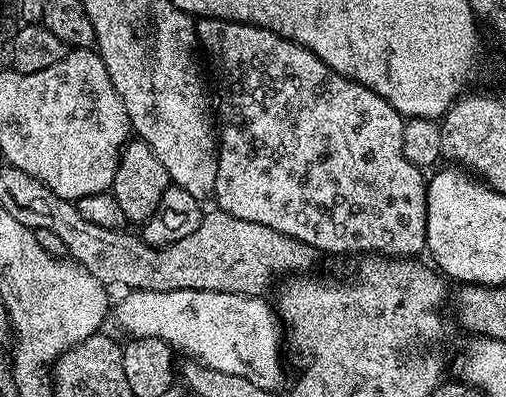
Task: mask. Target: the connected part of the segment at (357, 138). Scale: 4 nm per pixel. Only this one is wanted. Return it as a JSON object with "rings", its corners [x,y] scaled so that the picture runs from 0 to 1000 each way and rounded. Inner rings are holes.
{"rings":[[[403,43],[389,55],[391,113],[407,121],[407,134],[415,141],[415,164],[423,171],[423,194],[431,202],[431,244],[427,234],[427,285],[439,292],[439,315],[435,305],[435,353],[427,365],[427,393],[431,401],[431,428],[427,431],[427,471],[423,474],[421,504],[431,506],[429,524],[451,542],[466,542],[466,552],[490,552],[490,562],[514,562],[522,572],[538,572],[538,582],[553,582],[561,592],[569,592],[577,602],[597,607],[605,617],[613,617],[623,632],[636,627],[644,637],[708,637],[706,642],[753,642],[757,647],[792,647],[796,652],[818,652],[828,645],[842,625],[842,458],[836,428],[824,426],[814,411],[806,411],[804,393],[798,390],[798,297],[794,287],[783,280],[783,270],[775,270],[775,259],[767,259],[759,249],[751,249],[751,239],[743,239],[743,229],[735,229],[727,219],[719,219],[708,204],[688,199],[680,189],[672,189],[664,179],[656,179],[656,169],[648,169],[648,159],[640,159],[625,139],[617,139],[617,128],[609,128],[601,116],[573,103],[567,93],[555,93],[551,83],[540,83],[534,73],[516,73],[510,63],[480,63],[476,53],[429,53],[423,43]]]}

